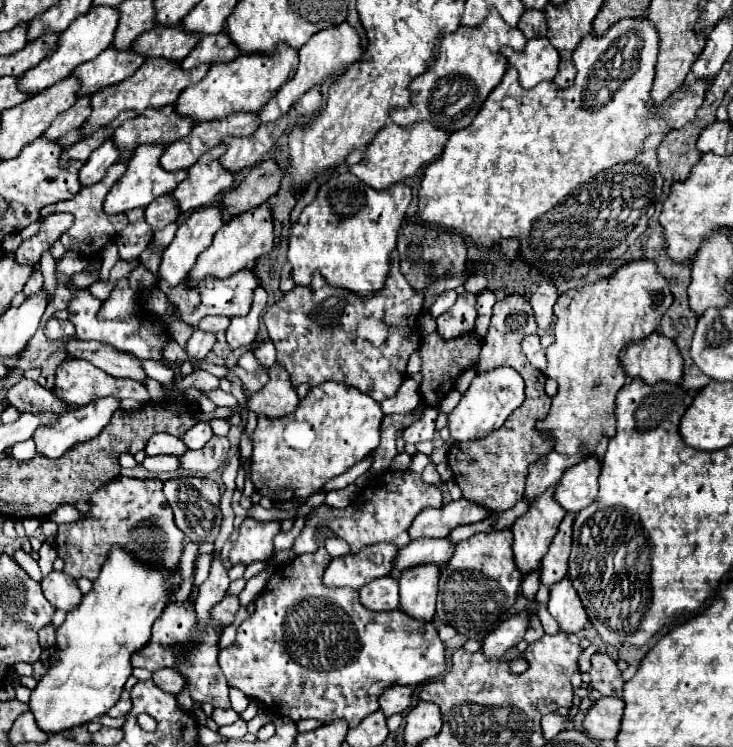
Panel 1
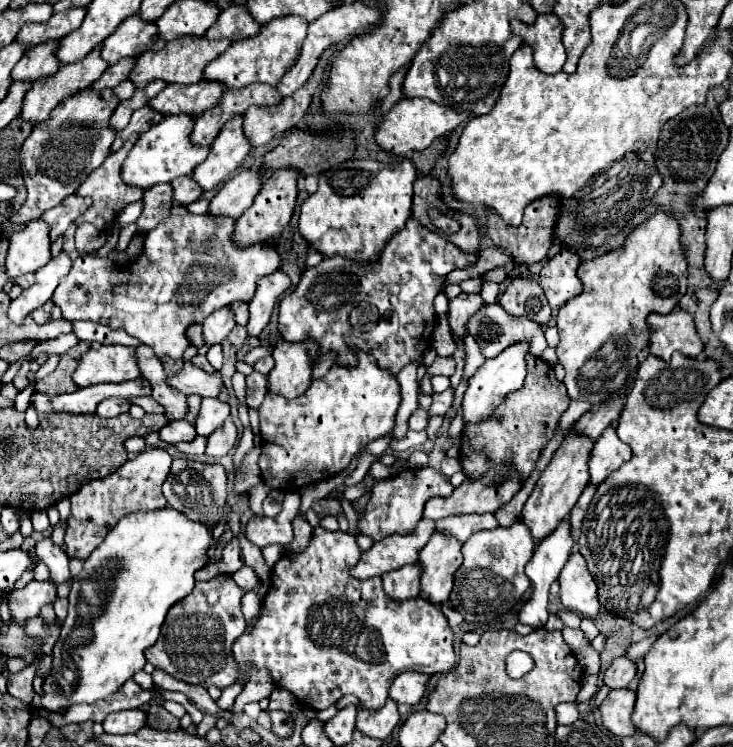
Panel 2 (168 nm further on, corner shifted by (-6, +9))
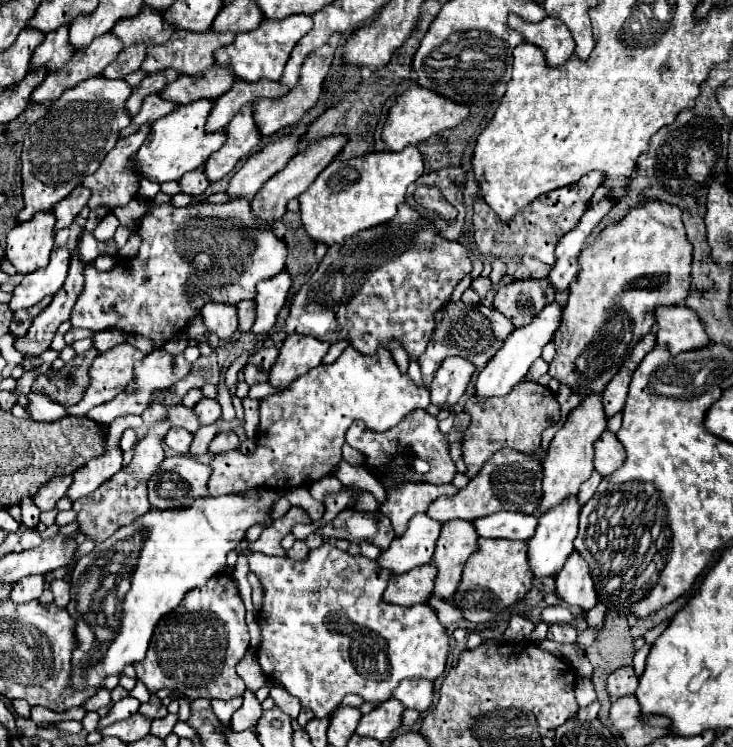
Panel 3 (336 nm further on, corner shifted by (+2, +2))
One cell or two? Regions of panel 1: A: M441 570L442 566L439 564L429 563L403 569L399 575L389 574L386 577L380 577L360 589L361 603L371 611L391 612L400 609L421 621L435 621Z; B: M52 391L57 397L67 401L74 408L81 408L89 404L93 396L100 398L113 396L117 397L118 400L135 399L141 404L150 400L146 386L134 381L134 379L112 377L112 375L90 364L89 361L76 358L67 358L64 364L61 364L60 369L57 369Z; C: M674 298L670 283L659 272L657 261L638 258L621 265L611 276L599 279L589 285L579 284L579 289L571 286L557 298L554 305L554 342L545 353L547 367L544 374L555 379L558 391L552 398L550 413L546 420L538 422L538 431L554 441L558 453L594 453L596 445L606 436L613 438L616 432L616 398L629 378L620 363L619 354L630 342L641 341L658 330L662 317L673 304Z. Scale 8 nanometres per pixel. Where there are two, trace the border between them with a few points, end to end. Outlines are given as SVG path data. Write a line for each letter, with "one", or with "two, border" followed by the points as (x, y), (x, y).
A: two, border (397, 575), (399, 592), (400, 608)
B: one
C: one

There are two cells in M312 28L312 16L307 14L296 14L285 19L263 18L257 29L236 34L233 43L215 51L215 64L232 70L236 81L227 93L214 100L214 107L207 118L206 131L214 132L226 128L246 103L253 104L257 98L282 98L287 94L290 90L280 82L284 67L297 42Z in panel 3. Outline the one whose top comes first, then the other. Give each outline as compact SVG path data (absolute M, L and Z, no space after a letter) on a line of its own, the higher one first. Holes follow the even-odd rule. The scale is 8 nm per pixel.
M296 14L285 19L263 18L259 27L246 33L236 34L233 43L215 51L215 64L232 70L242 82L280 81L284 67L297 42L313 28L312 16Z
M236 79L227 93L214 100L214 107L207 118L206 131L214 132L226 128L246 103L253 104L257 98L282 98L288 91L288 87L280 81L270 82L263 79L260 82L242 82Z

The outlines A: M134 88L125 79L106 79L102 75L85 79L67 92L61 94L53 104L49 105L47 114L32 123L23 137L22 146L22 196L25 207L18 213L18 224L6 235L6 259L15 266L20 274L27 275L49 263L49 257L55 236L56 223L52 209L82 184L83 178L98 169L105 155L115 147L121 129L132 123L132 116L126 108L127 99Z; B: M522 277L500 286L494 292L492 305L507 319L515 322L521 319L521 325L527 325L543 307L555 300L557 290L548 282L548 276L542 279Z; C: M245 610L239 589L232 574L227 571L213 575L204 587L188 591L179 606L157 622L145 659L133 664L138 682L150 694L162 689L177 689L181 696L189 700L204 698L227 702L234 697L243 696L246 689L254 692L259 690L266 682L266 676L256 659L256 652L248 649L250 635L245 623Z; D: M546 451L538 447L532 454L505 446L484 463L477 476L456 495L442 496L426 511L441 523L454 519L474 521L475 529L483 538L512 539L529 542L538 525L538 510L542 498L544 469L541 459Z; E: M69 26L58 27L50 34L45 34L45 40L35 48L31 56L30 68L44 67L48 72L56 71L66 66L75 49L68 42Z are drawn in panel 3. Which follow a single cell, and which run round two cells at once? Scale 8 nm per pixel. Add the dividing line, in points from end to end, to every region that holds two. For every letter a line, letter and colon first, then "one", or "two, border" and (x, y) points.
A: two, border (51, 211), (40, 210), (18, 224)
B: one
C: two, border (248, 649), (235, 665), (235, 672), (246, 688)
D: two, border (536, 514), (524, 514), (518, 511), (506, 510), (487, 514), (473, 520)
E: one

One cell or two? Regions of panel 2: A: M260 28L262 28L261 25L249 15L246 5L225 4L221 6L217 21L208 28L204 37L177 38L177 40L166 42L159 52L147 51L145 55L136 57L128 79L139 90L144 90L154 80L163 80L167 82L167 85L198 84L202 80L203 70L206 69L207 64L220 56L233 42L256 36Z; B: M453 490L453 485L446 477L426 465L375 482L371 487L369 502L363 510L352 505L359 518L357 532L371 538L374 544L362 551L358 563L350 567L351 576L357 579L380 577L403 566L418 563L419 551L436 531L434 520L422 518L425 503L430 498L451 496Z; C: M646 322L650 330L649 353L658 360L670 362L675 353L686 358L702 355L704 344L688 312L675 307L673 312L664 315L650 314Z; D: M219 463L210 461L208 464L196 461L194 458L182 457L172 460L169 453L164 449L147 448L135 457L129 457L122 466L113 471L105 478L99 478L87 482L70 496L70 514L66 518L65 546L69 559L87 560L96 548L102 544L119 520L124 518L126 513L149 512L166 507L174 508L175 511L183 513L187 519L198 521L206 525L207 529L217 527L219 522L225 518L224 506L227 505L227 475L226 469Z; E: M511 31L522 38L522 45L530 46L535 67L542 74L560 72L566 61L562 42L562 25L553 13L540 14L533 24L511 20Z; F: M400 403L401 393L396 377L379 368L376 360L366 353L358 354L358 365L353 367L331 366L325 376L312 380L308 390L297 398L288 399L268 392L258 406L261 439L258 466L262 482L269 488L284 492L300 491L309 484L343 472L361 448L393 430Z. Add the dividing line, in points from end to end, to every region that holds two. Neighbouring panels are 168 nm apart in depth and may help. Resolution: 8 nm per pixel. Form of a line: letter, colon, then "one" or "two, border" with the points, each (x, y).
A: two, border (204, 37), (207, 39), (226, 38), (232, 42)
B: two, border (422, 518), (410, 532), (386, 535), (374, 542)
C: one
D: two, border (172, 460), (161, 485), (161, 493), (168, 506)
E: one
F: one

